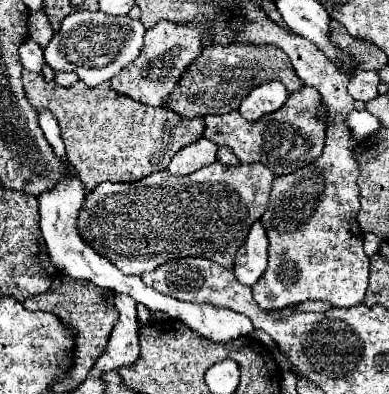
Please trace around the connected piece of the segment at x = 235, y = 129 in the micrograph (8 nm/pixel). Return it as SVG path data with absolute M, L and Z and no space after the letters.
M302 87L288 97L282 109L252 123L242 119L238 111L206 117L204 137L216 145L230 147L240 163L262 163L270 167L274 175L286 175L290 171L296 171L298 167L312 163L322 153L326 131L318 127L318 103L322 103L320 93L314 91L314 87Z

